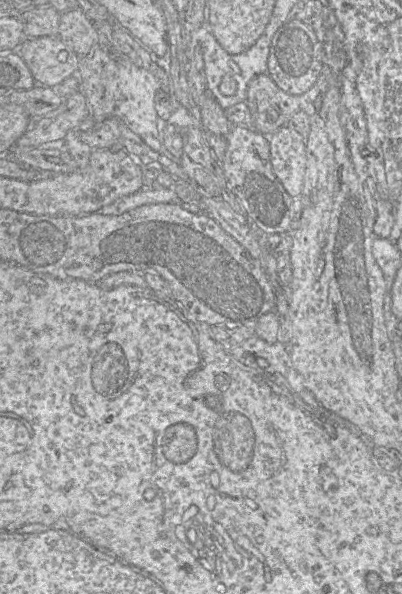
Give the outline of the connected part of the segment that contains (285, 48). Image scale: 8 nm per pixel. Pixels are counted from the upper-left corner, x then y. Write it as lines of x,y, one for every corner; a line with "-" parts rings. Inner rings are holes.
300,20
286,21
274,34
267,60
267,73
284,92
300,95
317,81
321,70
322,45
317,33

